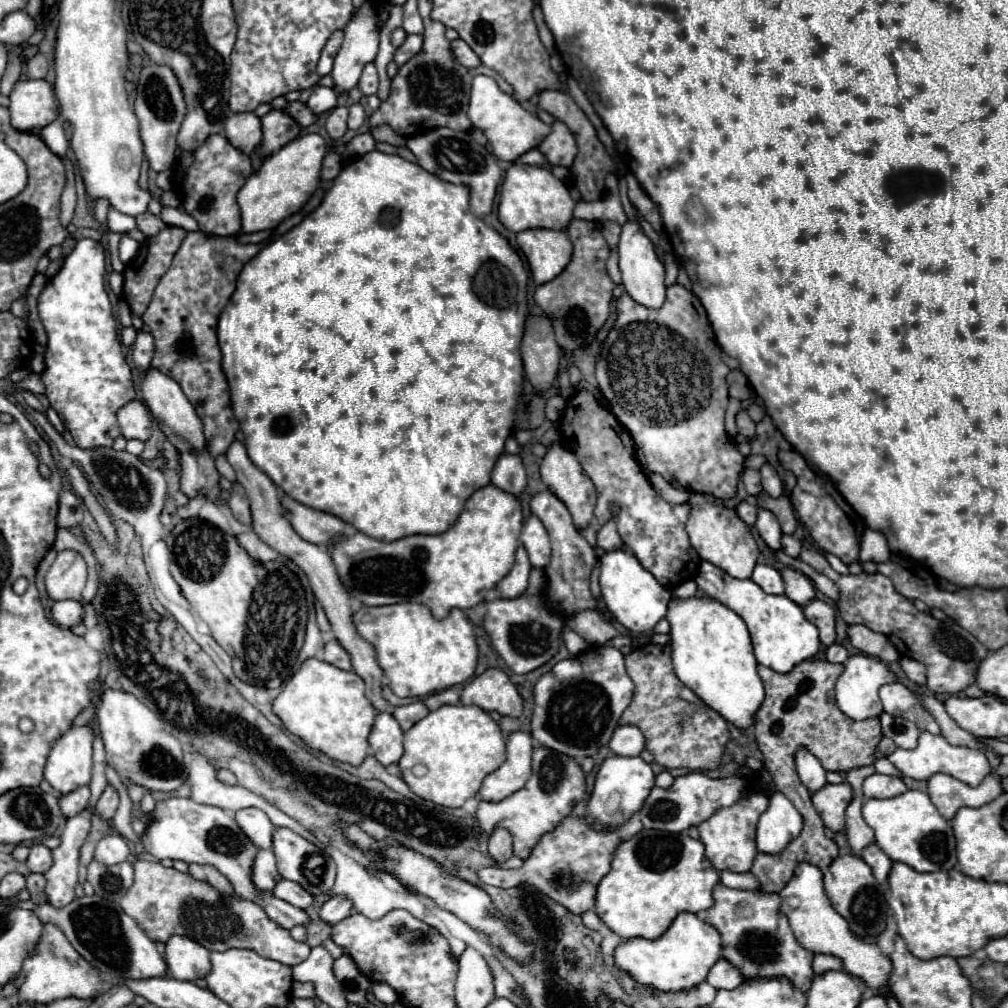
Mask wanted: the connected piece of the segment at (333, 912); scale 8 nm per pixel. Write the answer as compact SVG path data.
M334 896L322 904L318 916L320 916L320 920L324 920L326 924L332 926L332 924L344 920L346 916L350 916L350 912L352 912L352 904L344 896Z

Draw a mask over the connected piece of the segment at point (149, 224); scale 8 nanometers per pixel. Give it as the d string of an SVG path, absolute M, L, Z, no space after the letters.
M150 212L140 214L140 216L136 218L136 222L138 222L138 230L140 230L146 238L156 236L162 228L166 228L166 224L160 220L160 216L154 216L154 214L150 214Z

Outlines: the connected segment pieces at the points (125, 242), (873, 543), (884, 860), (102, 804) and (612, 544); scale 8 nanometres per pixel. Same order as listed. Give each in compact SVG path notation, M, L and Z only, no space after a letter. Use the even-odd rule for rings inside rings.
M124 234L119 244L120 260L124 264L128 264L128 262L130 262L130 260L132 260L132 258L138 254L138 248L140 248L140 244L138 244L134 238L130 238L128 234Z
M866 528L864 534L862 534L862 540L860 540L860 558L858 558L858 562L860 564L862 562L880 564L880 562L886 562L888 558L890 558L890 548L888 548L886 536L882 532Z
M868 844L860 854L858 854L874 872L874 878L878 882L886 882L888 878L888 872L892 868L892 860L876 846L876 844Z
M108 784L94 810L96 810L96 814L98 814L102 820L110 820L110 818L114 816L116 808L118 808L118 792Z
M610 520L606 522L600 532L598 532L598 546L604 550L620 550L622 548L622 538L616 532L616 522Z

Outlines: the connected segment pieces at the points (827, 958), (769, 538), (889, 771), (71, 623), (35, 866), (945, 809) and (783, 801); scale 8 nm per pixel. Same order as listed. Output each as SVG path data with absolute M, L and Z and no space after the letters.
M830 954L814 956L814 972L816 974L824 974L828 970L840 970L840 968L842 968L842 960L838 960L836 956L830 956Z
M758 510L756 516L756 530L762 536L762 540L772 548L772 550L780 550L780 538L782 538L782 530L780 524L776 520L776 516L772 512L766 510Z
M886 757L877 760L874 768L880 774L902 777L901 772Z
M58 600L50 608L52 620L62 628L74 628L82 622L82 606L76 600Z
M34 844L30 848L30 854L28 854L28 860L26 860L26 866L30 872L38 872L38 874L44 874L52 864L52 854L50 854L50 848L42 846L42 844Z
M934 774L928 780L928 796L930 800L934 800L934 806L938 808L938 812L946 816L946 820L952 820L958 808L964 808L964 806L980 808L982 804L988 804L1000 794L1002 794L1002 784L994 774L986 776L986 780L976 788L948 774Z
M782 794L770 796L768 810L760 816L756 828L756 848L766 854L780 854L802 830L802 816Z

